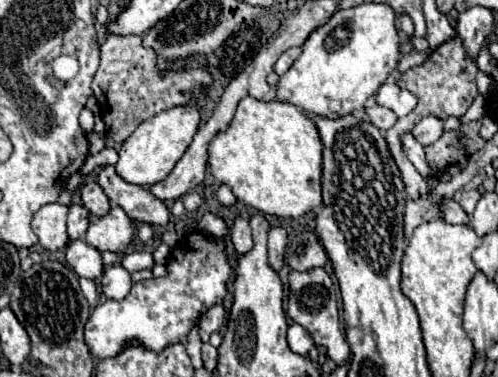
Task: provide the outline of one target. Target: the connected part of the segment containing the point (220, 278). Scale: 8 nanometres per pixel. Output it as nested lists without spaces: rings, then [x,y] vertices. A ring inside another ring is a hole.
[[[191,232],[181,238],[181,242],[173,248],[169,264],[167,264],[167,276],[165,278],[149,278],[143,282],[137,282],[131,292],[123,300],[105,300],[103,304],[97,304],[97,308],[91,312],[87,324],[85,324],[85,344],[89,346],[89,352],[95,358],[111,358],[123,344],[131,338],[139,340],[141,344],[147,344],[153,352],[161,352],[167,344],[173,344],[175,340],[187,342],[187,332],[193,322],[199,322],[201,314],[211,304],[221,304],[227,294],[227,282],[231,280],[231,266],[227,262],[225,244],[209,240],[203,232]]]

